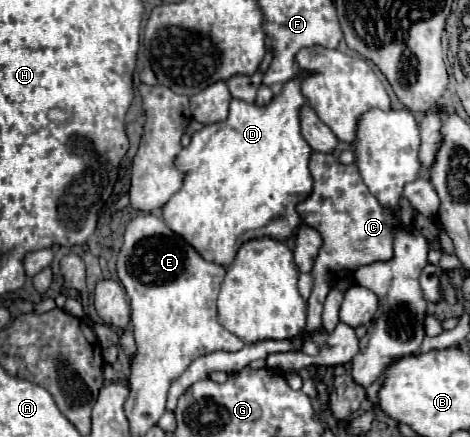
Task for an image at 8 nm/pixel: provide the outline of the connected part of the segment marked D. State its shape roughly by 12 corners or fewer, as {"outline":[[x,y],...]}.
{"outline":[[303,77],[233,99],[175,159],[163,221],[227,267],[313,189]]}

